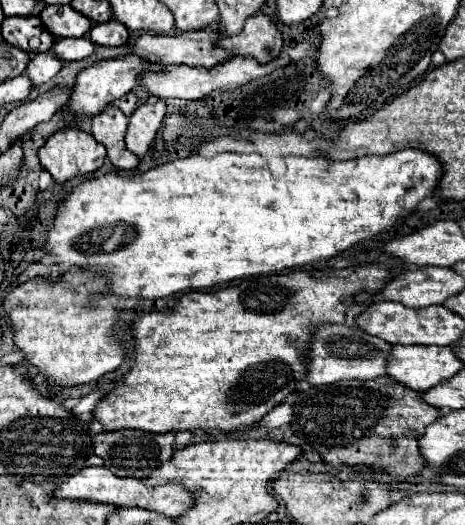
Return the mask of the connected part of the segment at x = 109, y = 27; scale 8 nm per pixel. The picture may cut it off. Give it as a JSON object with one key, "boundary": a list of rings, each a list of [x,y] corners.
{"boundary":[[[108,21],[108,23],[100,23],[100,25],[94,25],[90,29],[90,39],[92,43],[96,45],[114,45],[114,47],[120,47],[120,45],[126,45],[128,43],[128,29],[126,25],[122,25],[120,21]]]}

